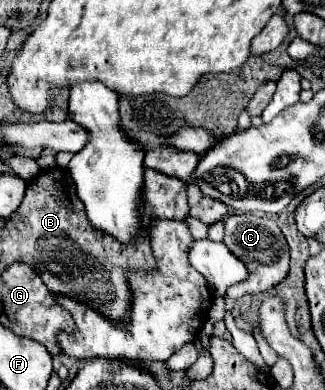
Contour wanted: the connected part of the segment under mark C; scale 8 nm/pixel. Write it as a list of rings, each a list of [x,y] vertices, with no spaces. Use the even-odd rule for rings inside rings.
[[[242,213],[242,215],[228,215],[224,219],[224,239],[222,243],[230,249],[232,255],[236,255],[248,269],[248,277],[242,283],[232,285],[226,295],[230,299],[238,299],[246,293],[258,293],[266,291],[272,285],[280,283],[288,275],[288,243],[272,219],[256,217],[252,213]]]

